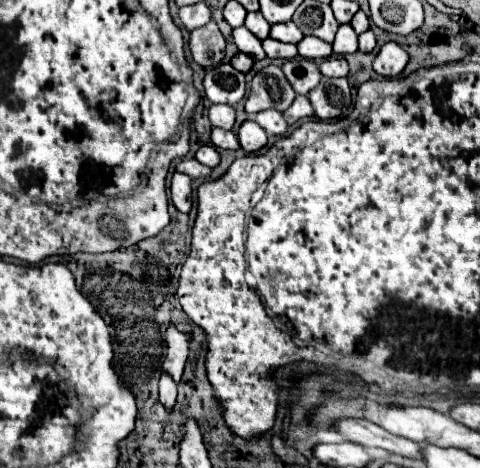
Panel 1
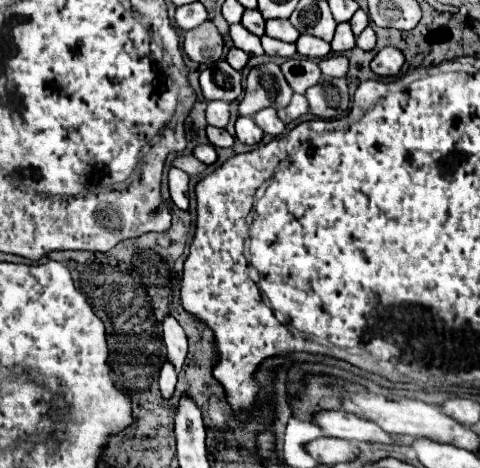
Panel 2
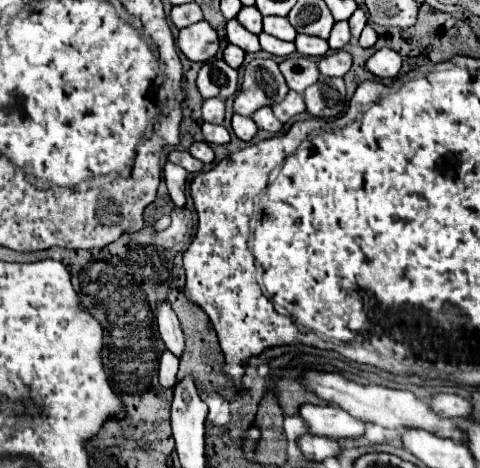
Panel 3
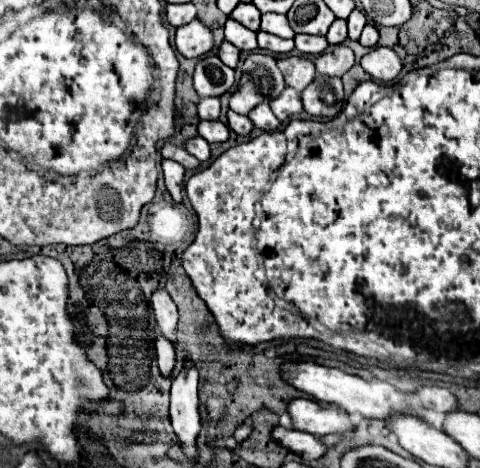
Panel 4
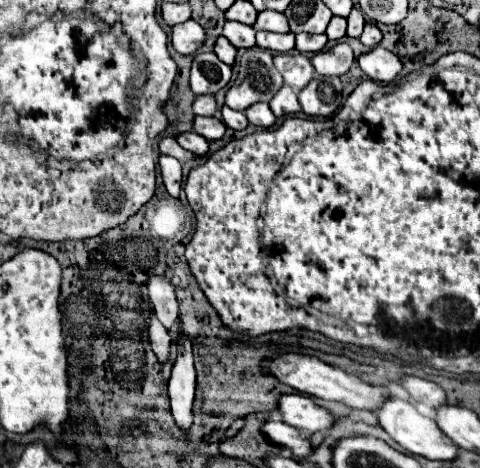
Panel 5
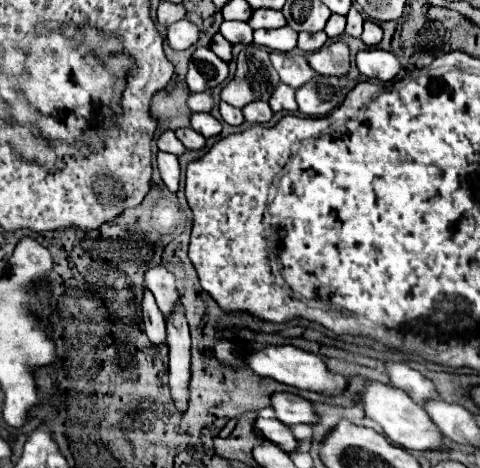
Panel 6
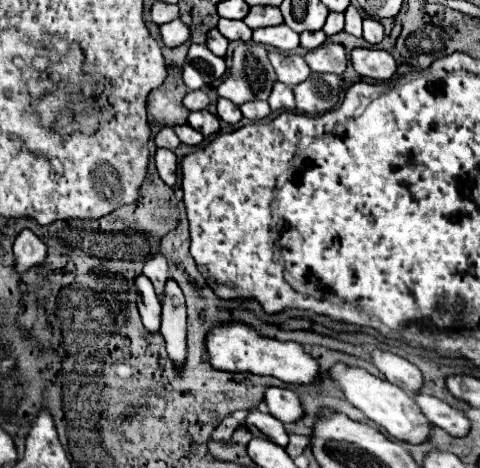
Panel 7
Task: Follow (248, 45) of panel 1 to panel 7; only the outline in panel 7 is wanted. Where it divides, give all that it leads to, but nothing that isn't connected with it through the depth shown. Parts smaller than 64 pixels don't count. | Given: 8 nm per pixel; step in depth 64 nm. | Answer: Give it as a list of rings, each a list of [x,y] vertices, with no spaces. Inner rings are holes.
[[[220,18],[218,22],[218,30],[224,38],[228,40],[242,40],[242,42],[248,42],[252,38],[252,30],[242,22],[242,20],[226,20],[226,18]]]

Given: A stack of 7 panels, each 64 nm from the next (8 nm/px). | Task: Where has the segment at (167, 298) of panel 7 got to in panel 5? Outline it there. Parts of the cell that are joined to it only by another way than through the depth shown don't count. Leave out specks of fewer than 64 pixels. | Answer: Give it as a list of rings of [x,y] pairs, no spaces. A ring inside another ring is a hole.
[[[180,336],[178,358],[172,368],[168,394],[170,394],[170,404],[172,404],[170,412],[174,416],[176,426],[184,434],[188,434],[190,426],[194,424],[194,418],[192,418],[194,392],[196,392],[196,370],[192,362],[192,348],[190,348],[190,340]]]

